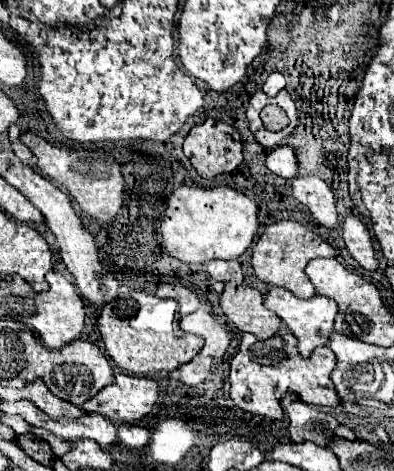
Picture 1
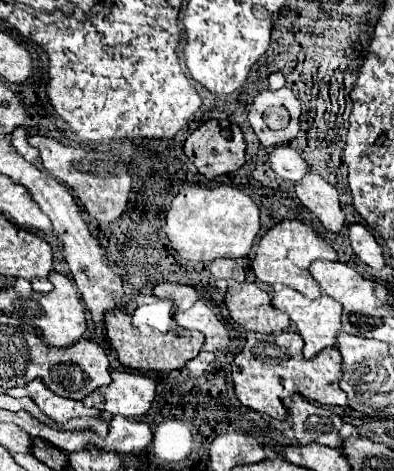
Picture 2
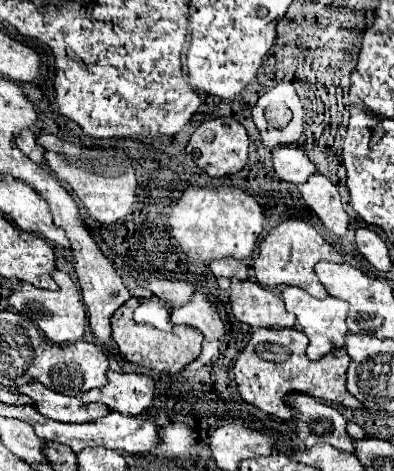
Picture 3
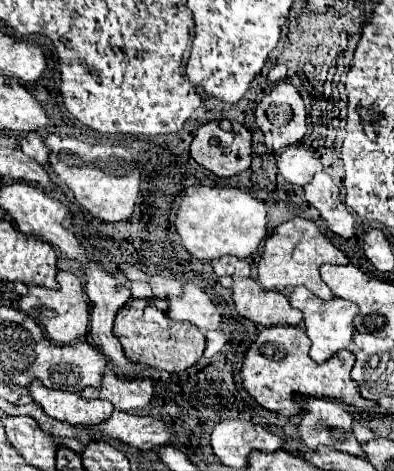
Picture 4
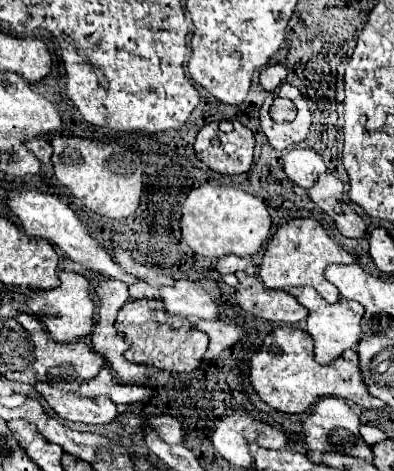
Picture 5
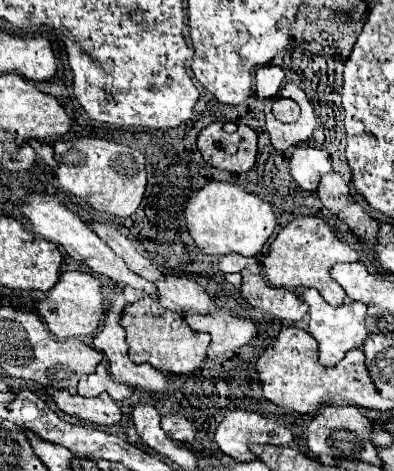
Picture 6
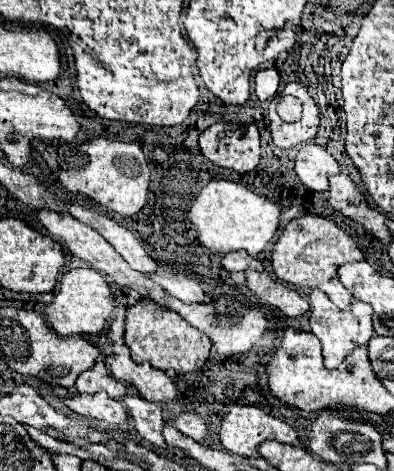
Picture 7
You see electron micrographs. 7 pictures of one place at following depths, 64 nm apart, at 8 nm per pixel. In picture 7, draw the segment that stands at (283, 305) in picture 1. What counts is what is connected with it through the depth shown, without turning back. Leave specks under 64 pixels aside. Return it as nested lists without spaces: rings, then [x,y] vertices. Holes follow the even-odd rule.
[[[312,290],[308,300],[310,300],[310,330],[322,342],[322,354],[324,354],[326,368],[338,368],[352,350],[360,346],[368,346],[370,338],[374,336],[374,328],[372,328],[374,312],[368,304],[354,300],[352,308],[340,310],[334,306],[332,300],[328,300],[328,296],[322,290]]]

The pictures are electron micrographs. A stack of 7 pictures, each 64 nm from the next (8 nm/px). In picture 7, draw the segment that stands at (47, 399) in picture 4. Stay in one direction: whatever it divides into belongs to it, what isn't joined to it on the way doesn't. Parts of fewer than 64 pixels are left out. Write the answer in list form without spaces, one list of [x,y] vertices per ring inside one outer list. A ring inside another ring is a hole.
[[[98,392],[94,396],[90,394],[72,394],[70,398],[62,400],[70,410],[82,414],[82,416],[92,416],[98,420],[104,420],[108,424],[122,424],[126,420],[126,408],[122,406],[120,400],[110,398],[106,392]]]

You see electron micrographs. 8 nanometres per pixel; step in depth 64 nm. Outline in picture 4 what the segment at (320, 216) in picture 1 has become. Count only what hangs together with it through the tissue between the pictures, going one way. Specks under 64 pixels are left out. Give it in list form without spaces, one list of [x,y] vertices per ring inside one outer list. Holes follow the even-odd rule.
[[[318,172],[312,184],[304,186],[306,200],[326,218],[330,230],[342,238],[356,236],[356,218],[348,212],[346,204],[340,202],[340,188],[326,172]]]

